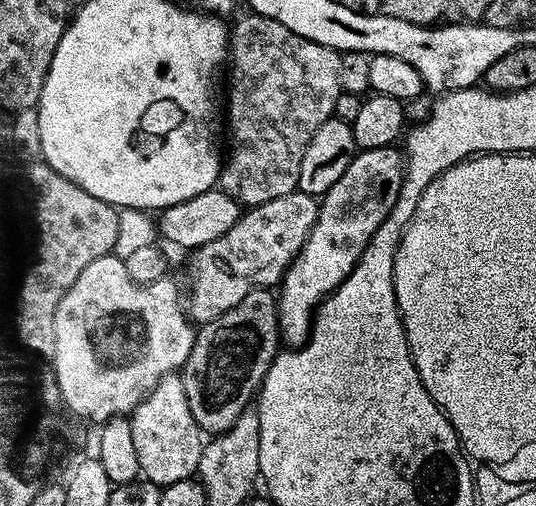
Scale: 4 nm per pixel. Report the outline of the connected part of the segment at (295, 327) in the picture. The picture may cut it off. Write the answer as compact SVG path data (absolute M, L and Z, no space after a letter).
M391 145L373 150L360 150L346 168L346 172L342 174L341 179L322 195L320 211L306 244L298 252L295 260L288 265L288 271L278 283L276 315L280 321L281 339L289 347L299 348L307 342L312 332L312 319L316 317L320 303L348 279L350 272L356 267L360 257L364 255L364 249L370 244L374 232L378 232L386 216L390 216L398 200L398 192L404 183L406 165L405 155L401 151L399 154L396 149L395 145Z

